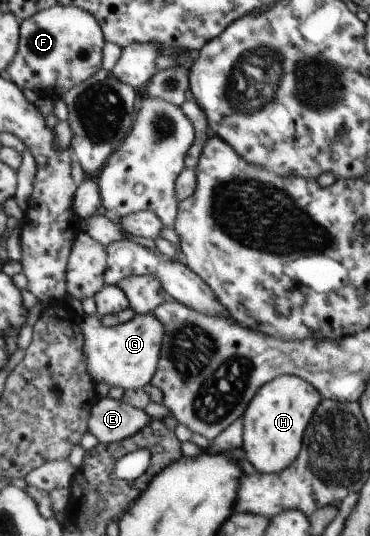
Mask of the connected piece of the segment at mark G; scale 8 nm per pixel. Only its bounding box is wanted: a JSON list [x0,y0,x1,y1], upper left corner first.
[84,312,166,391]

